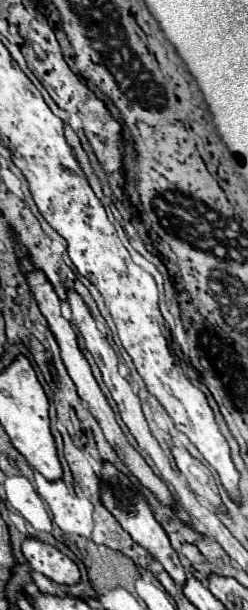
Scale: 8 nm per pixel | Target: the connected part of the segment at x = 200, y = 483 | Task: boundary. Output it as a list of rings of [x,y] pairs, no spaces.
[[[172,445],[172,455],[174,455],[174,461],[180,469],[180,473],[188,479],[188,485],[190,489],[204,497],[210,505],[218,507],[220,511],[224,511],[222,507],[222,501],[220,501],[220,495],[218,495],[218,487],[216,487],[216,481],[212,477],[212,473],[208,471],[206,465],[202,465],[198,459],[194,459],[186,449],[178,447],[178,445]]]

